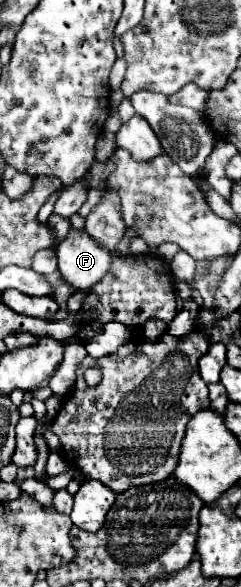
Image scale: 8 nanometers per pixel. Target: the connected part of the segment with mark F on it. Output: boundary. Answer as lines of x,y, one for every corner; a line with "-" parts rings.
74,230
66,234
56,246
58,268
68,284
78,290
92,288
106,272
112,262
112,252
100,242
90,238
86,230

